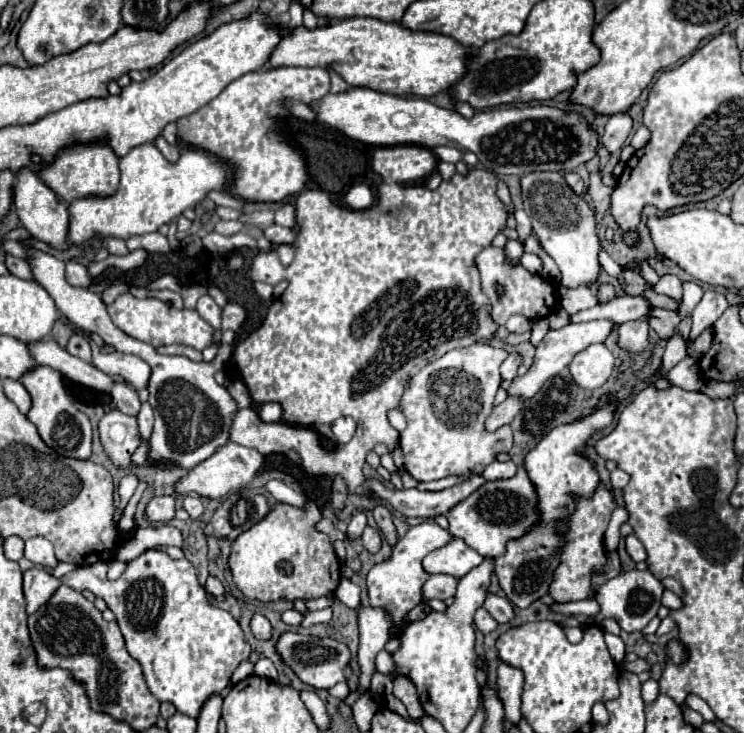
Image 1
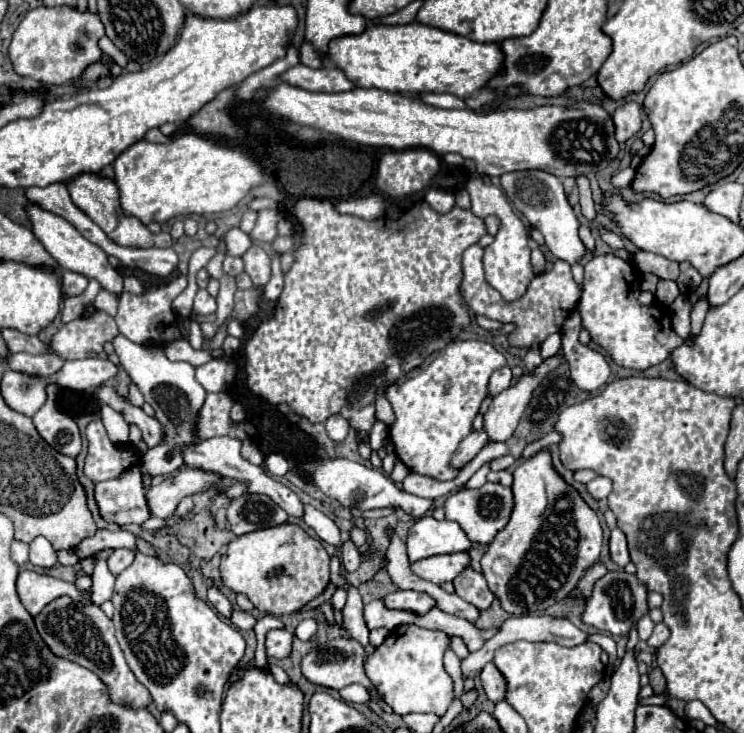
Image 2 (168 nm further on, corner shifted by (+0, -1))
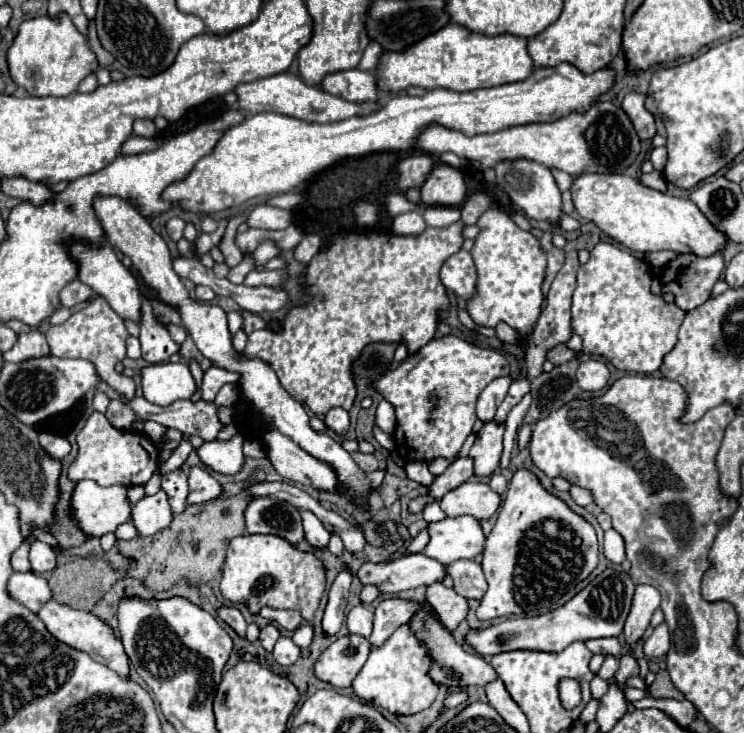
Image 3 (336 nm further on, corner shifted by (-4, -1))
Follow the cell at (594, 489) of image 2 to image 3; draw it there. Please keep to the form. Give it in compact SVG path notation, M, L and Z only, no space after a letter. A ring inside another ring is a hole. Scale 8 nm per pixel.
M570 487L570 497L578 503L578 505L582 505L582 507L586 507L588 503L592 503L592 495L590 495L590 491L586 491L586 489L582 489L582 487Z

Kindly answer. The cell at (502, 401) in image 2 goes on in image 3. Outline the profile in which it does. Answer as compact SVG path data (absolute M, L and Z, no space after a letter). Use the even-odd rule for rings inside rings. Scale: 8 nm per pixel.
M486 423L476 435L476 441L470 449L470 459L474 461L474 475L478 479L492 475L498 469L502 455L502 435L504 425L498 423Z

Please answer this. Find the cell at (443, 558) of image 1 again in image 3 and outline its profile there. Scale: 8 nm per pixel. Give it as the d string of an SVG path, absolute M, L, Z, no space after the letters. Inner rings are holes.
M422 553L404 555L386 563L364 563L356 573L362 585L376 585L380 593L390 595L420 585L432 585L434 581L442 581L444 575L446 567Z

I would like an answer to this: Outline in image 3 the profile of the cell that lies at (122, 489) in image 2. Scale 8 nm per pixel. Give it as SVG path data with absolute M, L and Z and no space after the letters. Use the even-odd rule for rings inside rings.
M78 481L70 499L70 515L86 537L112 533L120 523L130 521L126 487L100 487L94 481Z

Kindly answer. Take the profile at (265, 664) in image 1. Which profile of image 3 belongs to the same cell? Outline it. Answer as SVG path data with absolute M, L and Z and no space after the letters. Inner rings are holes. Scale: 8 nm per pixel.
M280 637L276 641L276 647L272 651L272 657L274 657L274 661L278 665L290 667L300 657L300 649L294 645L294 641L290 637Z

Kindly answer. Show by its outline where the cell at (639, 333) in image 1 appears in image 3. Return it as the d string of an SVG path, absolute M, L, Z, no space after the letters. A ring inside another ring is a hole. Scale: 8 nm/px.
M598 243L590 251L590 259L578 269L578 283L572 295L572 331L582 337L582 351L586 355L598 355L608 359L620 371L654 373L662 365L662 357L676 345L676 335L684 319L684 311L676 303L664 301L662 295L650 291L650 265L644 259L636 259L612 243Z

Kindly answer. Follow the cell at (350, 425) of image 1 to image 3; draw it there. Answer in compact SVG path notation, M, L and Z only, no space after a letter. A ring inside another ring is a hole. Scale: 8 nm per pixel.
M330 409L330 411L326 413L326 417L324 417L324 423L326 423L330 429L334 429L338 435L342 435L342 433L348 429L348 425L350 425L350 421L348 421L348 411L344 411L344 409Z

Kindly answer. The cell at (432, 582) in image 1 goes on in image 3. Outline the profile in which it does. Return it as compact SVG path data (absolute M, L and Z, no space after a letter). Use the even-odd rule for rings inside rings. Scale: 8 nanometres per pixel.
M390 597L384 599L374 615L374 631L368 637L368 643L372 649L382 647L386 643L386 639L390 639L390 635L404 623L408 623L412 619L412 615L420 609L420 607L428 607L428 603L416 603L416 601L404 601L398 597Z

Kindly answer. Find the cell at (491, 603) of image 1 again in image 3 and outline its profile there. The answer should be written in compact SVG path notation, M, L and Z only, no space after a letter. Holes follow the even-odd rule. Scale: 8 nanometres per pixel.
M458 559L446 567L446 573L454 579L454 591L466 599L482 599L486 591L486 579L482 567L472 559Z

